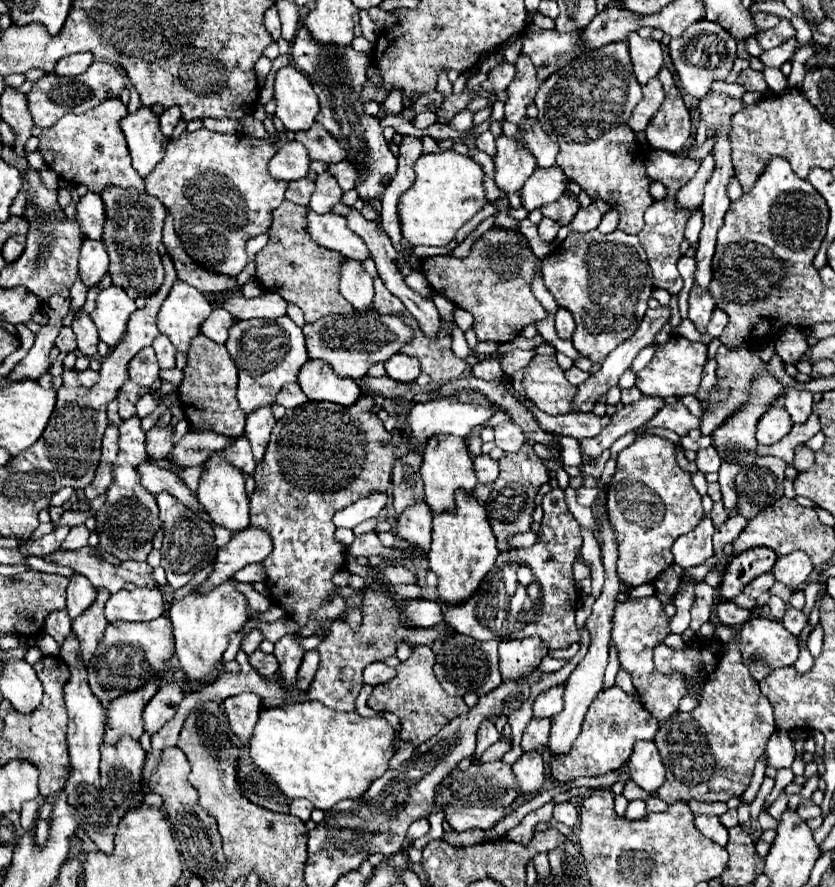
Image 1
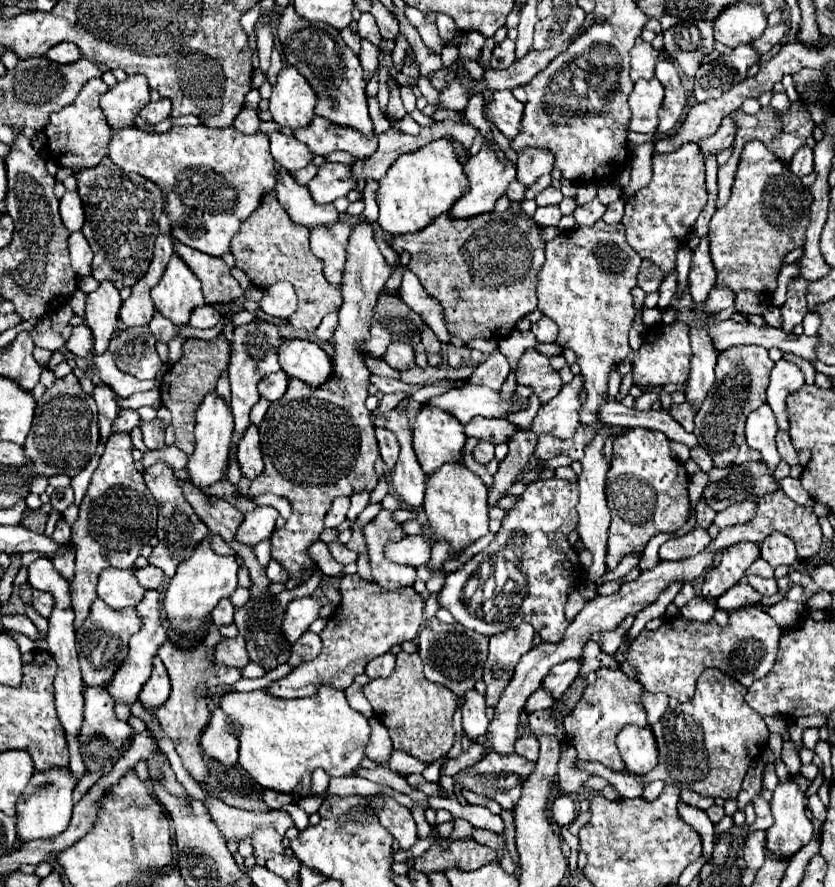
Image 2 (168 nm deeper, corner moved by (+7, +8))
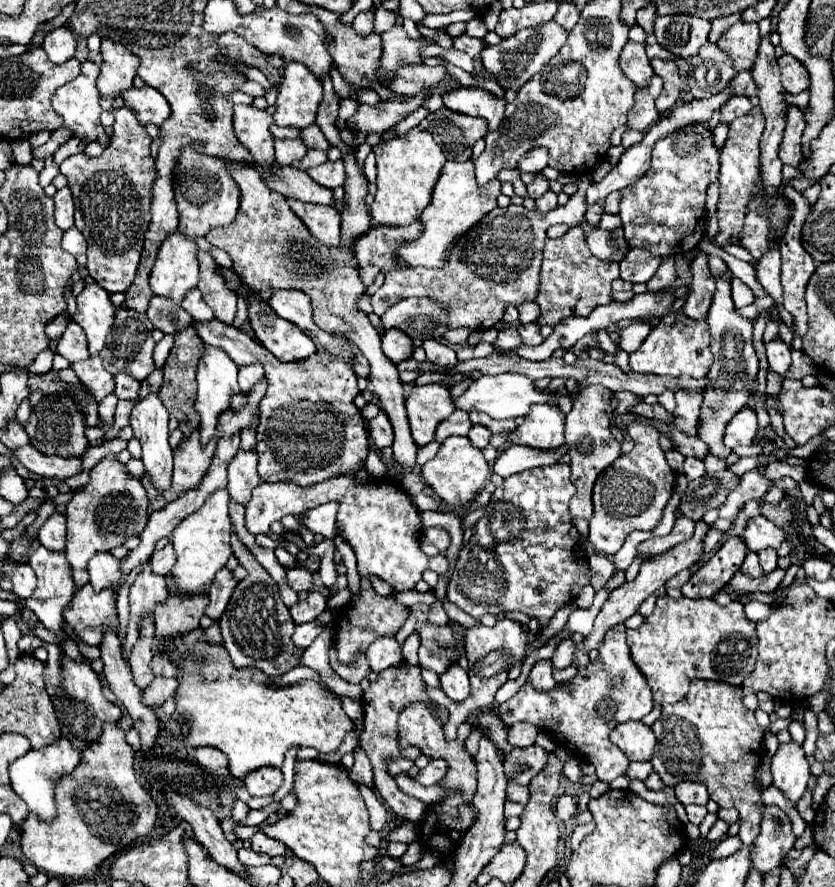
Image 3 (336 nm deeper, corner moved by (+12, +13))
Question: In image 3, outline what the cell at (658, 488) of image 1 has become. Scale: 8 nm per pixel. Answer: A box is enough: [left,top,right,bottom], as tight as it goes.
[588,421,676,555]

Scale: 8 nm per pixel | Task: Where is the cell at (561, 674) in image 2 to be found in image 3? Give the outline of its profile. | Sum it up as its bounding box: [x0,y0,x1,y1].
[574,521,708,665]

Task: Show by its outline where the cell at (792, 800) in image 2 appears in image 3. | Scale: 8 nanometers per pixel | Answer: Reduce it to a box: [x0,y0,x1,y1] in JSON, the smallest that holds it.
[772,741,810,801]

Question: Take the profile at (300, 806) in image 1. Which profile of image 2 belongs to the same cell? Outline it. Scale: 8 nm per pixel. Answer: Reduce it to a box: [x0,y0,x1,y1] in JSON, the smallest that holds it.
[265,790,295,810]

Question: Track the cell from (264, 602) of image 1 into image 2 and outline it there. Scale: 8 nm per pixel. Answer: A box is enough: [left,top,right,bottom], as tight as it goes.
[283,596,321,644]

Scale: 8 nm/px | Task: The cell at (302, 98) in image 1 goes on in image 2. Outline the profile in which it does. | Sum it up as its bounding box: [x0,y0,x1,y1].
[269,66,317,130]

